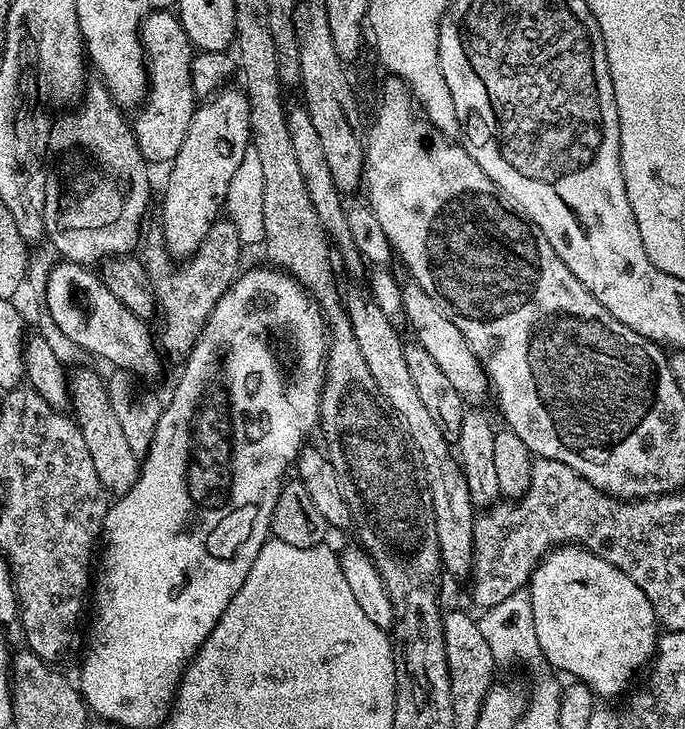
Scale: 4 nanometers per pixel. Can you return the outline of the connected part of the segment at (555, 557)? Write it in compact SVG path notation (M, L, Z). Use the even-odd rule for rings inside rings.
M566 544L553 548L532 572L530 581L534 606L534 634L538 638L541 657L549 660L555 671L569 672L573 681L590 686L597 698L616 696L636 676L640 667L656 654L658 621L650 606L650 598L606 558L598 558L579 544Z

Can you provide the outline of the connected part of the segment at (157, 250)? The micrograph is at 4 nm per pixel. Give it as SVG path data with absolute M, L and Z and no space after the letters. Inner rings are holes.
M221 218L212 225L206 234L202 246L193 252L190 258L177 262L169 256L167 248L159 239L143 245L142 261L152 283L151 295L160 303L160 316L164 319L164 329L158 332L158 344L168 352L187 354L192 343L218 302L218 298L232 287L242 271L240 251L242 245L238 230L226 218Z

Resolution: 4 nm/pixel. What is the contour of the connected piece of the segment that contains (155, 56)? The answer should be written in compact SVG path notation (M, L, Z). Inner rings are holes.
M168 10L151 12L140 21L140 44L144 48L144 63L148 70L148 91L142 103L135 109L130 123L132 132L138 142L138 150L142 153L149 165L171 165L172 159L182 150L182 138L186 138L186 130L190 126L190 118L198 107L198 97L194 94L190 66L194 49L188 40L186 30L180 25L179 15Z

